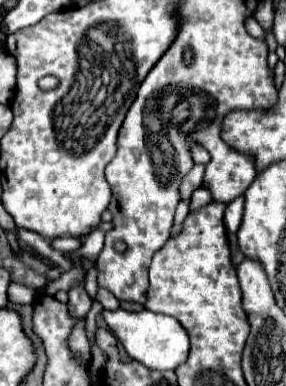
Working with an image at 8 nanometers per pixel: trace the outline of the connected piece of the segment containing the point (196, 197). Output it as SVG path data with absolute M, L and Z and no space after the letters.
M203 185L203 187L199 187L195 193L193 193L193 197L191 197L191 211L193 209L197 209L197 207L203 207L205 203L209 203L211 201L211 191Z

